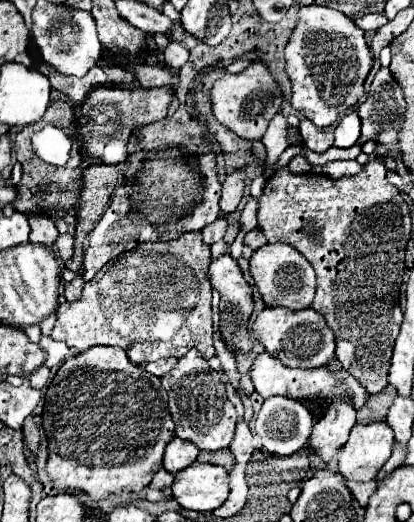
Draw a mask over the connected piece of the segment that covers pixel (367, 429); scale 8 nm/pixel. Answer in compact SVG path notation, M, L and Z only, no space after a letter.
M386 421L356 425L350 431L348 443L340 449L338 467L346 479L370 481L390 459L394 433Z

